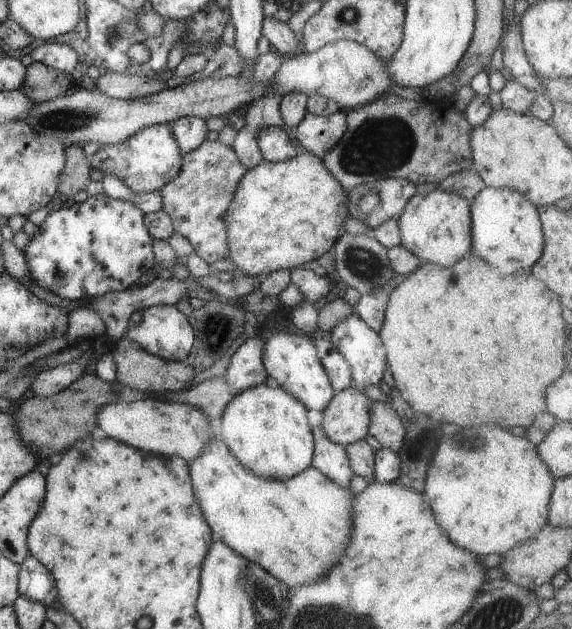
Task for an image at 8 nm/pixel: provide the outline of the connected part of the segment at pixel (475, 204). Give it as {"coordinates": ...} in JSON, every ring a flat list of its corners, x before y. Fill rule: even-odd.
{"coordinates":[[485,187,470,202,472,253,501,275,530,271,542,257,544,236,536,206,520,192,508,188]]}

